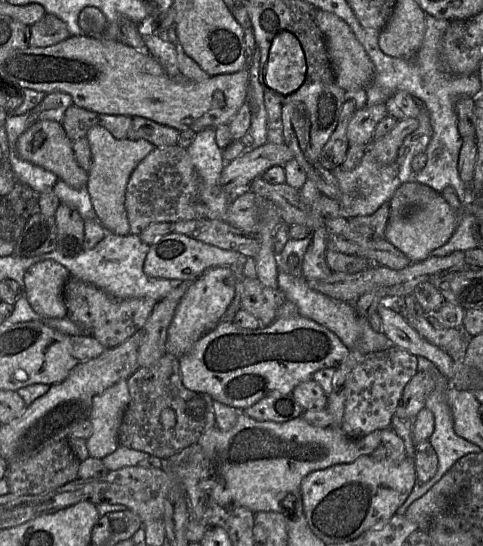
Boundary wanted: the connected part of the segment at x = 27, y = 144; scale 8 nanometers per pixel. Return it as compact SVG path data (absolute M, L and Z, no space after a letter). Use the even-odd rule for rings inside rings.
M43 120L33 124L18 138L17 151L23 160L54 173L67 185L76 189L87 187L88 173L77 163L62 123Z

